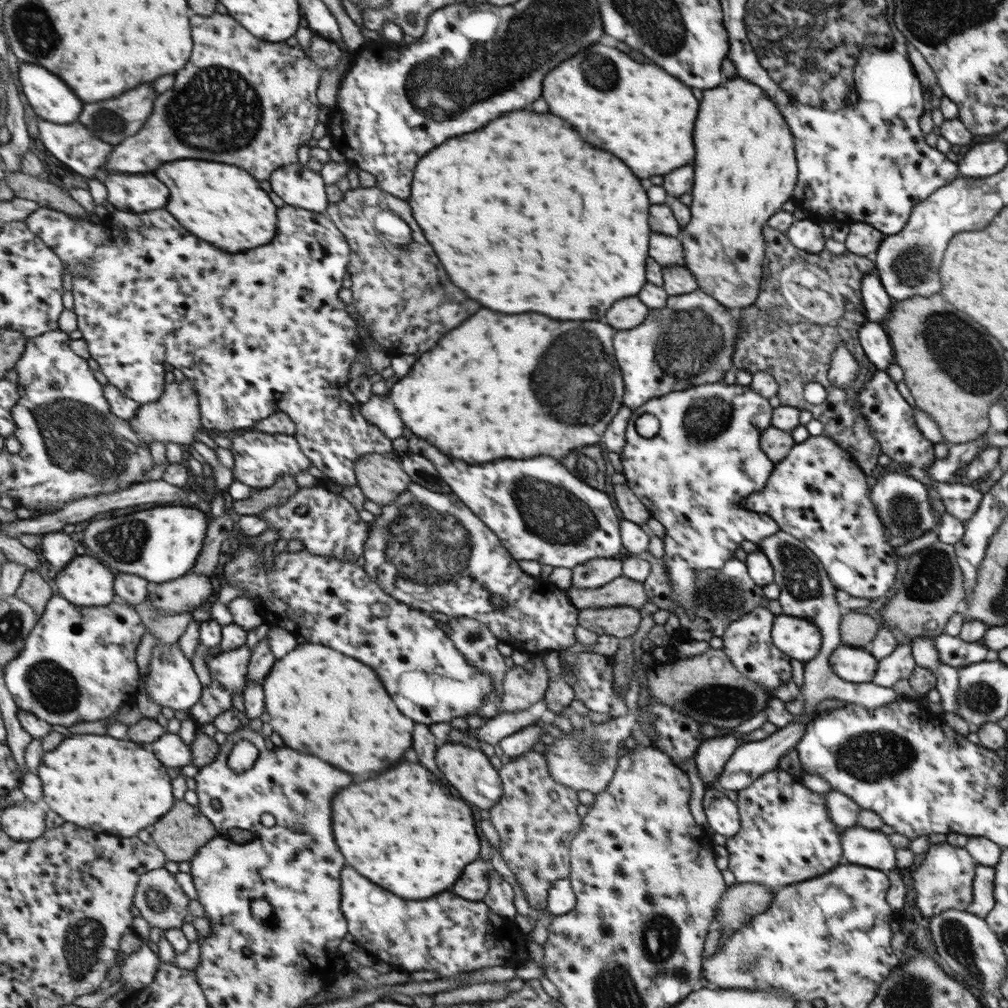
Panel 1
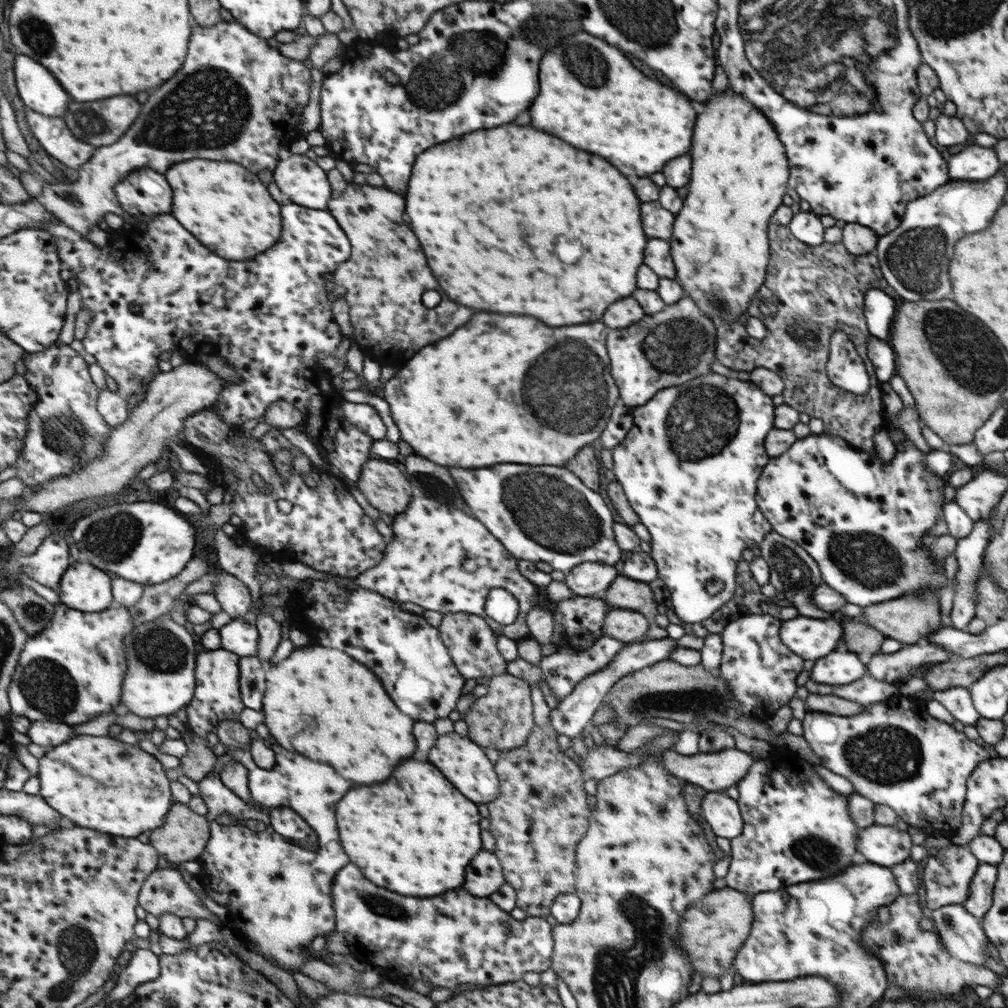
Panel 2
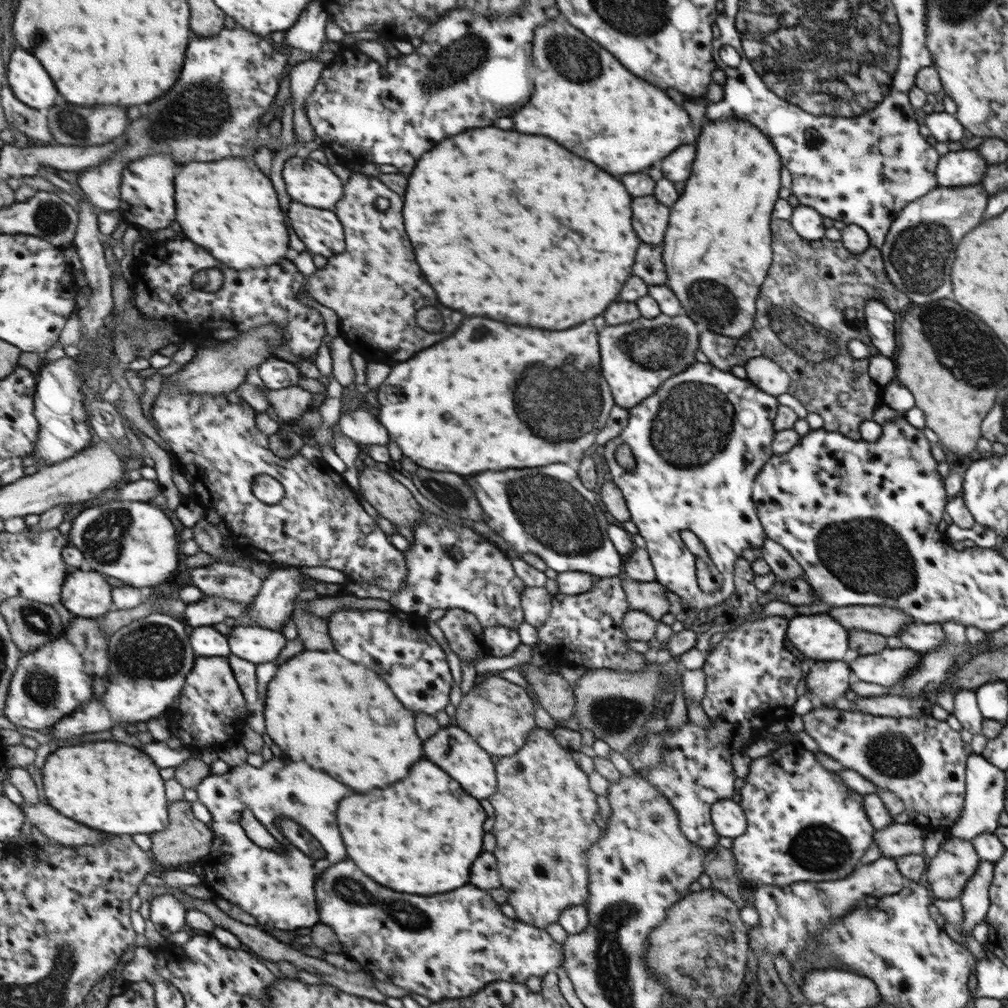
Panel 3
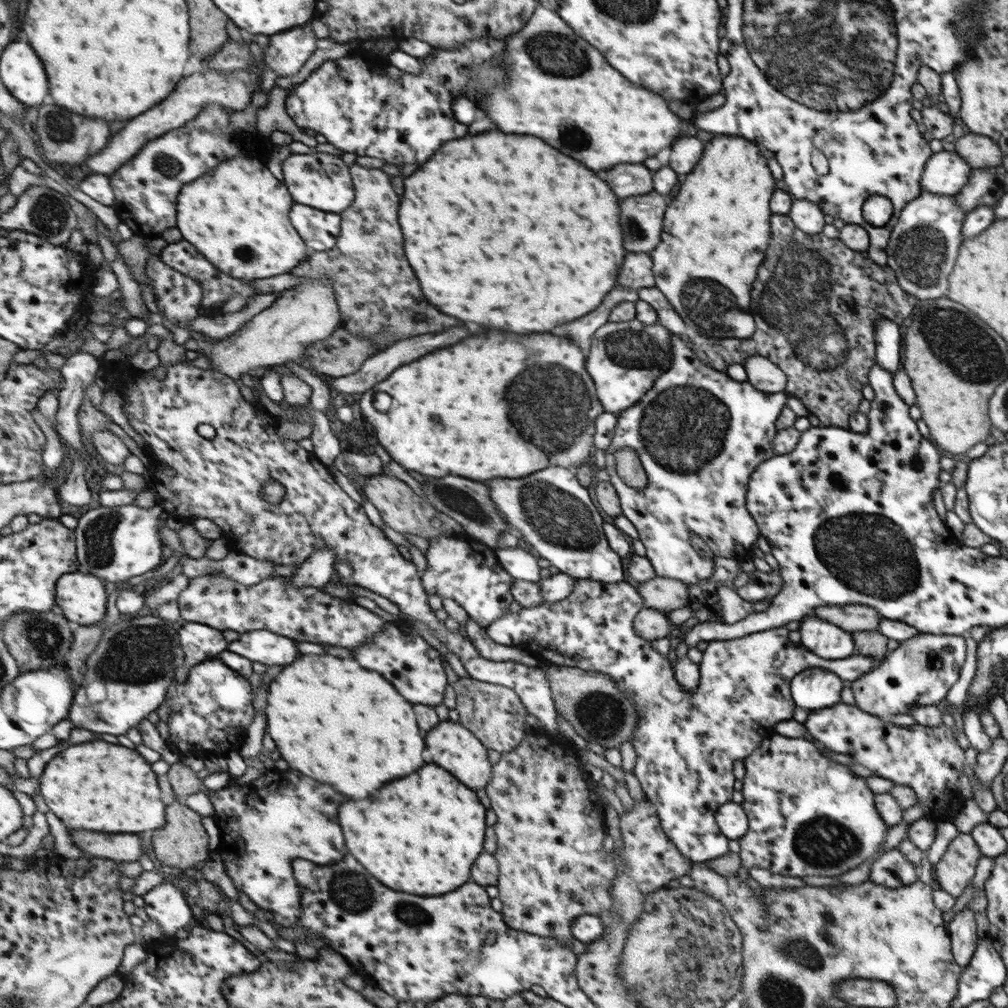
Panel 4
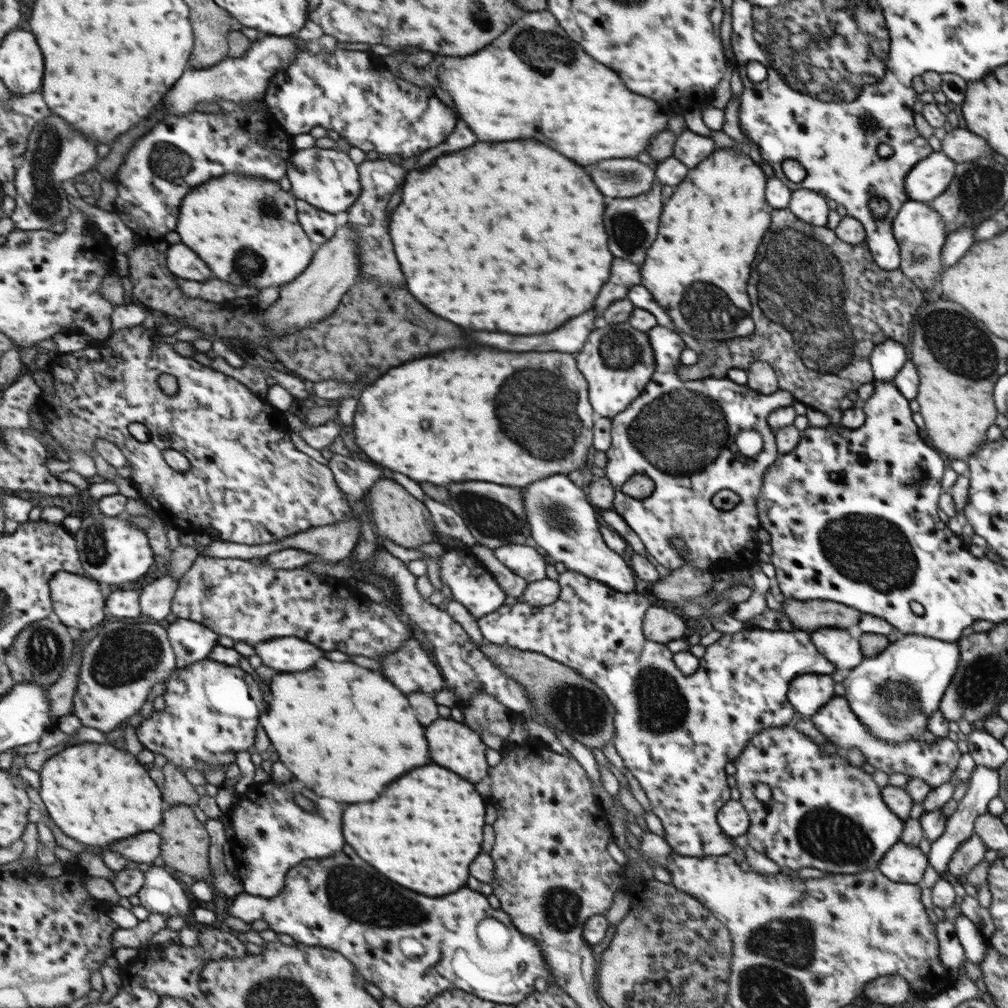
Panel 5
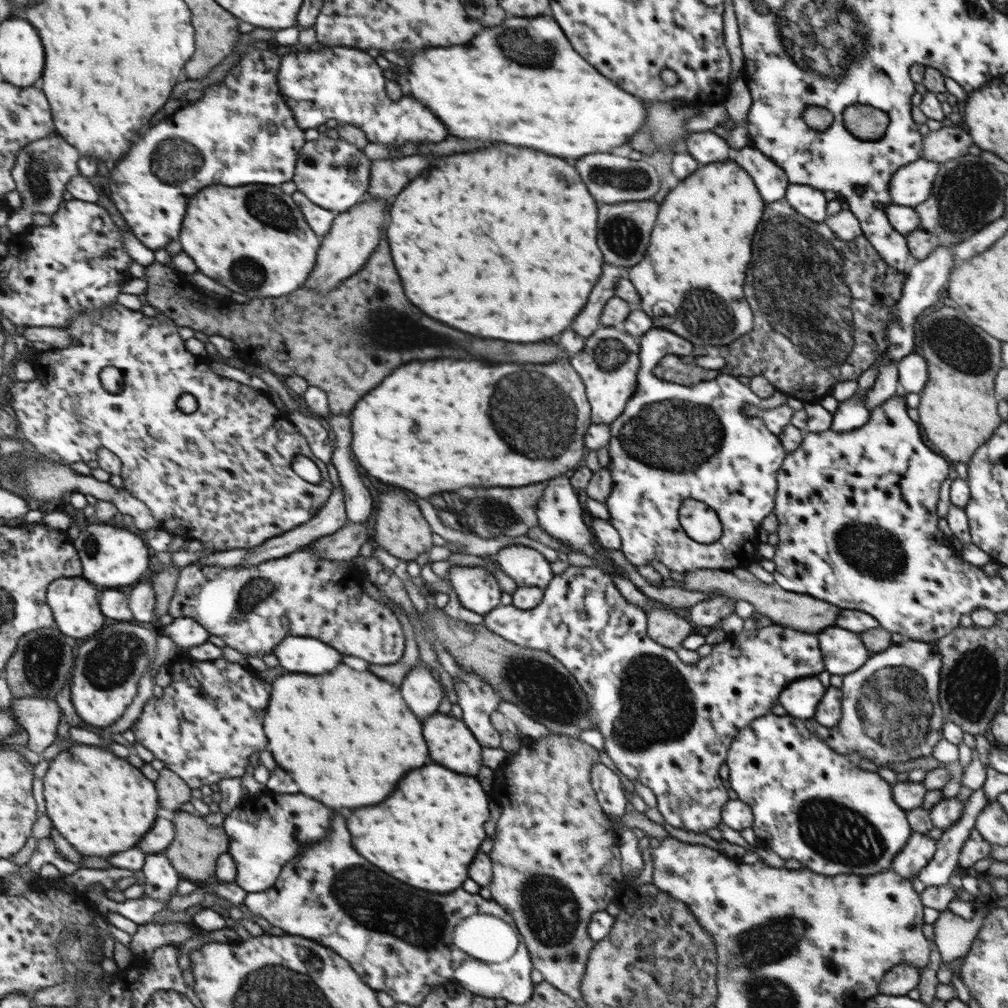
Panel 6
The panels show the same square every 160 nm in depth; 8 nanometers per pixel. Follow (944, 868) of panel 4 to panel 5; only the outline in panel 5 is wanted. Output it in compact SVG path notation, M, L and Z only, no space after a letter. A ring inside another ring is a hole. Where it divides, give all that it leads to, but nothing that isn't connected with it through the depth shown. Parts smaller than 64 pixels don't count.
M973 834L964 840L951 855L946 864L945 875L951 880L962 880L973 866L977 866L984 857L986 845L977 835Z

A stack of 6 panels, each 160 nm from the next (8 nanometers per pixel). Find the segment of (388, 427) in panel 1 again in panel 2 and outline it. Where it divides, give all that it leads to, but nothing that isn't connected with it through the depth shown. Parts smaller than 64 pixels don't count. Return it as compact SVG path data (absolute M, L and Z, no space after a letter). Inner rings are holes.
M344 401L342 404L344 417L366 432L374 441L381 441L387 438L387 426L379 412L368 403L353 403Z

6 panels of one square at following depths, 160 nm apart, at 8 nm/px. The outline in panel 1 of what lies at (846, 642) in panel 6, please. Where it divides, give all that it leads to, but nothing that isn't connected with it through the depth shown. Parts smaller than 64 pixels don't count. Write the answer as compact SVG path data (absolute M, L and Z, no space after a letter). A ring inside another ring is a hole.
M783 614L773 620L771 637L781 653L801 663L815 659L823 644L820 629L812 621Z

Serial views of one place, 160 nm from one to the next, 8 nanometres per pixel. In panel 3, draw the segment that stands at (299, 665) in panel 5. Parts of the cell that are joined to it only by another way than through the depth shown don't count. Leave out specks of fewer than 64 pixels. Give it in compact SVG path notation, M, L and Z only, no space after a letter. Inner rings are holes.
M231 625L227 637L232 654L257 665L273 662L287 646L287 638L281 631L259 625Z

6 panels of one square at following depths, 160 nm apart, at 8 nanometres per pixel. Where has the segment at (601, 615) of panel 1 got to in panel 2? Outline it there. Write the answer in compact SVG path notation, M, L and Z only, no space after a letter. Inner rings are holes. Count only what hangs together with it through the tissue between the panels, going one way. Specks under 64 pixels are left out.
M612 609L605 613L601 623L602 636L614 638L621 643L632 643L644 638L647 619L639 612Z

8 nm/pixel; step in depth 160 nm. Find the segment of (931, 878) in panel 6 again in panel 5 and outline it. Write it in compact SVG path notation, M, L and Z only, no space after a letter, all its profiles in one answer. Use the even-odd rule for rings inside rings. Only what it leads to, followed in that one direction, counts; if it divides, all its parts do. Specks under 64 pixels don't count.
M975 765L970 773L970 778L967 784L967 791L963 794L962 799L957 802L956 810L949 815L947 822L944 824L944 832L939 839L935 839L930 844L928 855L928 864L933 867L933 870L938 876L945 875L946 864L949 862L951 855L955 849L971 835L974 834L973 825L975 819L985 814L987 802L994 796L998 796L998 771L983 765Z

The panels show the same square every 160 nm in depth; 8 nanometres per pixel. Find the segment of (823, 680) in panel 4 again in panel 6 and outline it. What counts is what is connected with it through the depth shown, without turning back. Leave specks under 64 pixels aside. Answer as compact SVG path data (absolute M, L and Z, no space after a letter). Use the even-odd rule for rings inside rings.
M816 677L795 680L785 691L780 692L780 706L785 714L796 719L812 719L816 715L820 700L824 698L825 686Z

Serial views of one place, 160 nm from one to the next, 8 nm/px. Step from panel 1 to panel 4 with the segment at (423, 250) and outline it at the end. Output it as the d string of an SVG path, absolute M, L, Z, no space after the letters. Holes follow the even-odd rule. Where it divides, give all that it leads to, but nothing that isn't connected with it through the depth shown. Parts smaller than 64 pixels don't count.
M356 164L351 168L357 198L352 207L340 214L342 232L336 247L325 252L314 251L309 256L311 270L306 277L287 273L252 281L257 294L283 293L297 288L309 278L330 278L330 284L337 293L337 305L341 306L342 326L351 328L360 336L371 337L380 348L385 349L403 339L459 326L459 320L441 314L433 308L433 304L429 304L421 282L405 256L405 238L399 224L399 196L391 183L392 176L385 174L381 168L363 168ZM417 312L423 312L427 320L417 321Z

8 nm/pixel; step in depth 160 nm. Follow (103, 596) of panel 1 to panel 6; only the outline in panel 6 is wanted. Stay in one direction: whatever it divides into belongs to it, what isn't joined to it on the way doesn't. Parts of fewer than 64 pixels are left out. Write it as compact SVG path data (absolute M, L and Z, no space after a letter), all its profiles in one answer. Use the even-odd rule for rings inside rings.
M64 577L54 580L48 590L48 604L54 612L56 625L63 634L66 634L72 641L76 638L88 638L102 630L105 624L102 606L97 598L99 590L85 580L85 577Z

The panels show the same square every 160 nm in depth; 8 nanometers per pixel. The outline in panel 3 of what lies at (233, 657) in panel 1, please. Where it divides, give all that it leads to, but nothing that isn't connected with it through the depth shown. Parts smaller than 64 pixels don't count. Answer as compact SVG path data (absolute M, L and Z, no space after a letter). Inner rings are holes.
M201 656L189 673L188 684L179 698L179 731L188 734L194 743L203 749L219 748L227 742L241 737L247 728L250 708L248 700L243 698L244 691L233 673L227 657Z

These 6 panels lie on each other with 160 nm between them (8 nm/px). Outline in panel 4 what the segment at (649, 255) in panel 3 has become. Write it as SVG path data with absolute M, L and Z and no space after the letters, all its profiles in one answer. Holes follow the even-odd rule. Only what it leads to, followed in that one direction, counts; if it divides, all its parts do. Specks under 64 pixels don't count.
M629 252L623 260L623 268L617 276L617 284L635 290L653 287L654 276L651 265L652 262L648 253Z

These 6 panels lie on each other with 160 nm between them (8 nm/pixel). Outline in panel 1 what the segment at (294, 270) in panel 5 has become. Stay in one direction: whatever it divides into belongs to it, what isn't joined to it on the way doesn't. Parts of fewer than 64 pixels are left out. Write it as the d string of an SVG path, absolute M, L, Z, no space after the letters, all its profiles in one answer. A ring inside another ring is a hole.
M177 160L163 164L157 170L157 176L161 176L161 180L165 180L173 192L173 200L169 200L169 212L173 212L173 216L177 216L177 220L181 220L189 232L197 232L197 236L213 242L217 248L227 252L245 252L265 246L277 238L277 206L247 170L209 160Z

